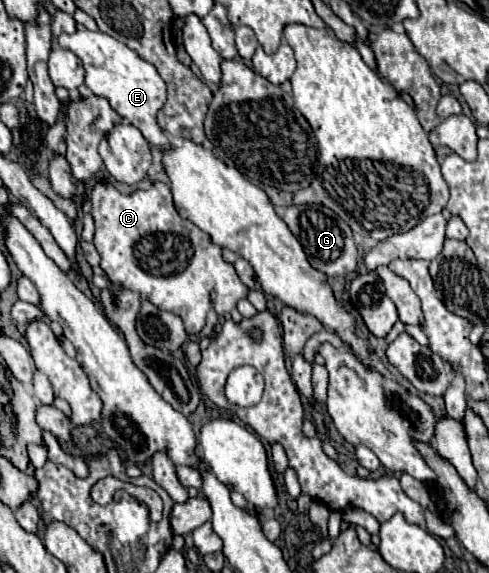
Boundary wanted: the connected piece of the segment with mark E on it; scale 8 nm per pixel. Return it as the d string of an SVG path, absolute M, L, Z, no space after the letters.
M78 30L74 34L60 34L58 36L60 48L72 50L84 64L86 70L86 88L92 90L96 96L102 96L110 102L110 106L130 124L140 128L142 136L150 146L156 146L158 150L166 152L172 148L172 142L166 138L164 130L158 124L158 112L162 110L166 102L166 84L162 82L160 74L156 72L150 62L142 60L134 50L130 50L126 44L110 38L102 32L90 32L90 30Z

